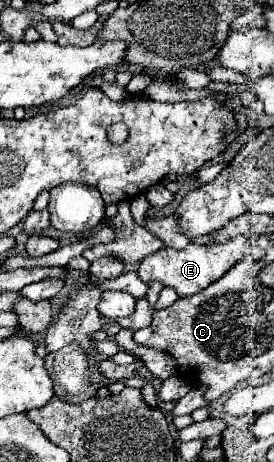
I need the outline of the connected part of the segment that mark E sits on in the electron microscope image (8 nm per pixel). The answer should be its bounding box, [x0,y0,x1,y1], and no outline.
[139,235,251,297]

